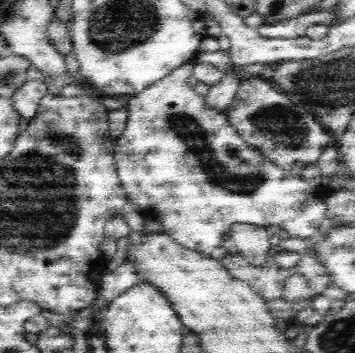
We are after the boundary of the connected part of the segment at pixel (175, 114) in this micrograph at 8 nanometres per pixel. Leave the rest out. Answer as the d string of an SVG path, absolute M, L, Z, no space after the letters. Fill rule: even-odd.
M193 62L183 63L178 69L171 71L166 77L156 81L146 89L139 91L137 94L130 95L125 107L127 118L124 124L122 133L114 140L115 147L113 148L114 166L120 180L120 185L124 190L126 199L130 205L133 205L138 212L144 215L152 215L150 217L153 221L157 221L162 226L162 232L169 235L178 245L189 250L194 250L200 253L210 253L215 247L226 245L229 242L229 231L231 225L234 224L254 224L259 226L266 226L276 224L288 232L289 237L297 237L300 239L311 238L318 233L318 226L324 219L325 199L318 197L318 188L310 187L306 180L300 176L288 176L282 173L280 167L272 165L270 161L260 157L258 153L254 153L249 145L244 143L244 140L236 133L236 130L228 123L226 111L218 113L214 109L207 109L204 103L204 98L194 92L194 87L187 84L188 77L191 76L193 69Z

